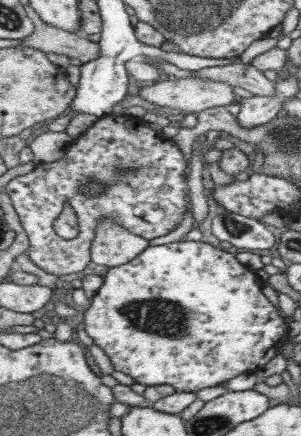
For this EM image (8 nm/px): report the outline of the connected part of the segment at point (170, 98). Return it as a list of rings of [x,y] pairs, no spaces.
[[[171,78],[160,80],[153,86],[139,90],[139,98],[161,107],[169,107],[173,113],[199,114],[210,107],[228,107],[234,103],[234,88],[225,82],[203,79]]]

